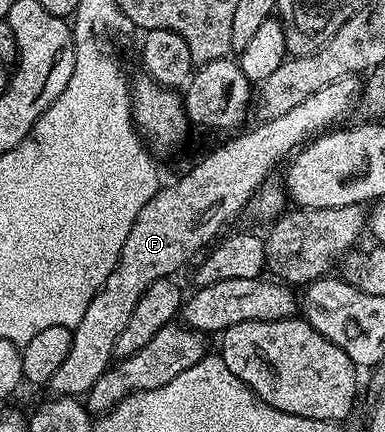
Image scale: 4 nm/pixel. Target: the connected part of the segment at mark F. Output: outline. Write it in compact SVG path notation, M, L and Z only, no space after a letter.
M357 75L345 76L336 82L328 82L328 86L320 86L316 94L308 94L304 102L292 106L292 110L285 114L267 119L262 122L266 124L258 124L247 132L234 134L239 136L212 149L175 184L159 187L144 210L136 214L136 222L132 222L132 230L128 230L128 238L124 238L124 250L112 274L99 284L98 291L89 297L84 314L77 317L72 328L72 350L68 358L64 358L60 370L52 374L48 385L54 396L85 397L96 378L100 378L115 359L114 343L120 338L124 326L128 326L128 318L132 318L140 294L144 294L152 282L173 277L173 272L180 271L194 255L197 257L215 241L223 231L221 228L254 198L277 160L286 155L289 157L306 141L337 125L334 124L337 120L344 119L359 99L358 80Z

